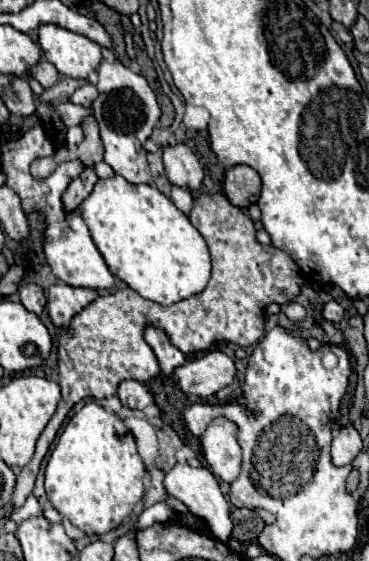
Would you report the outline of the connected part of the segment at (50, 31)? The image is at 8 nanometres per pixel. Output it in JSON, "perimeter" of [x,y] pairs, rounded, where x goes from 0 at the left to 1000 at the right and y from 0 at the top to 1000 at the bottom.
{"perimeter":[[[108,45],[103,77],[119,91],[119,105],[179,137],[233,141],[276,109],[266,77],[152,45]]]}

